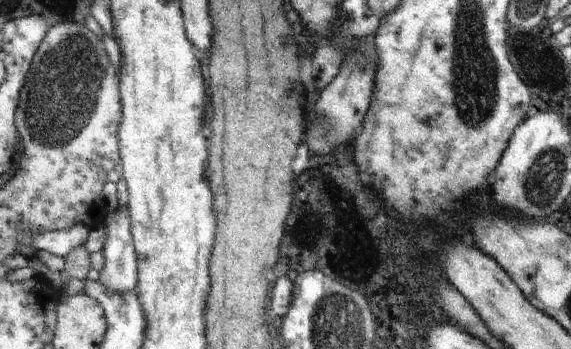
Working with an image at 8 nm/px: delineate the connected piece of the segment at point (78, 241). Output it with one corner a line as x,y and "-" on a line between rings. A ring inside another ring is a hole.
78,223
68,231
34,231
30,237
39,254
50,253
50,255
66,257
72,249
85,245
90,231
91,229

